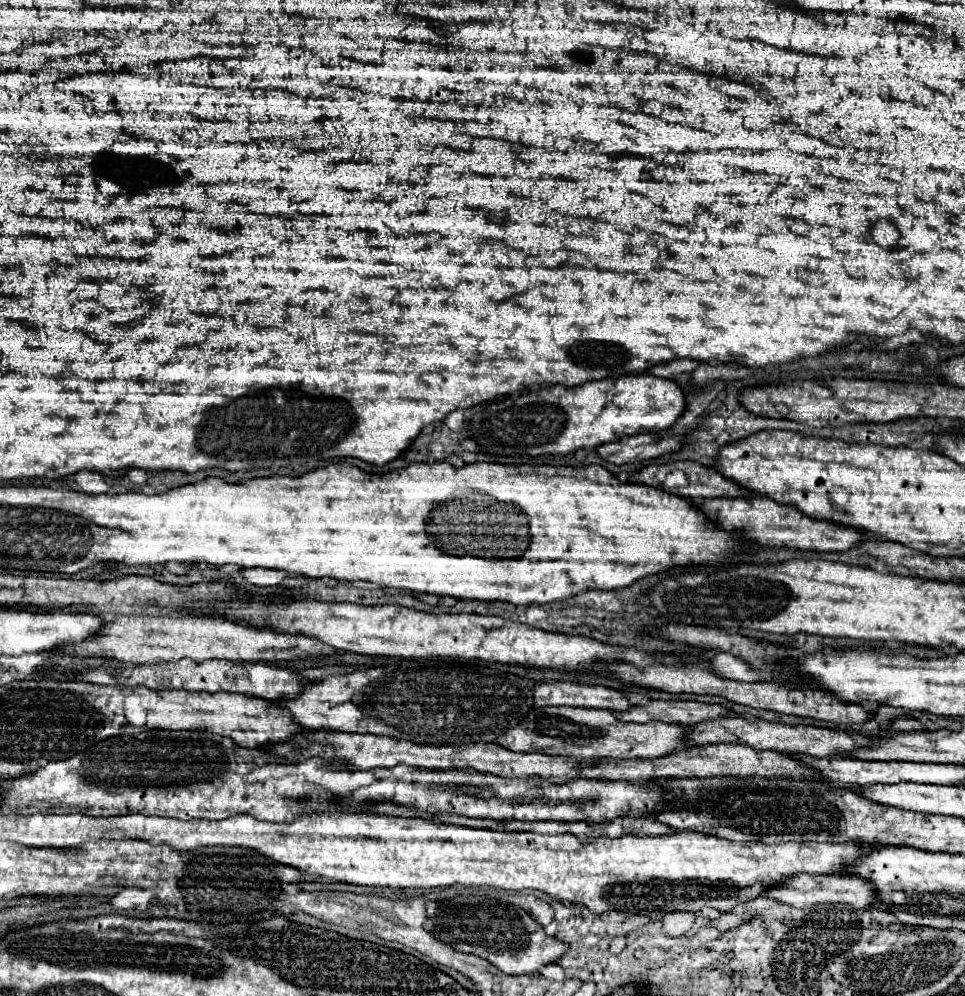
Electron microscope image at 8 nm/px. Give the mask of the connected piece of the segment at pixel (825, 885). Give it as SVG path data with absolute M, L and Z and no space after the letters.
M796 874L792 878L786 878L782 882L776 882L772 886L768 886L762 892L764 898L772 898L778 900L782 904L788 904L792 908L806 908L806 906L816 906L816 904L852 904L858 910L868 910L870 904L874 902L874 894L870 890L868 882L862 882L862 878L854 878L854 876L836 876L836 874Z

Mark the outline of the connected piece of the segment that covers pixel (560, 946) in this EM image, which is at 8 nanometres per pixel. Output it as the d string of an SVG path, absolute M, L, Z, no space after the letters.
M454 896L444 898L438 904L436 916L428 916L424 928L454 950L488 960L504 974L536 974L540 966L552 964L568 952L568 944L548 936L524 910L518 910L518 906L510 906L508 902L480 896Z

